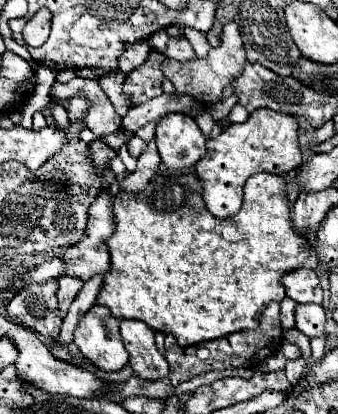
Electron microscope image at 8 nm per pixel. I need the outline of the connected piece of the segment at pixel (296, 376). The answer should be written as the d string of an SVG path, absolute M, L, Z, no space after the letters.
M289 359L285 363L285 375L289 379L289 383L299 383L305 375L305 369L307 369L307 361L305 359Z

